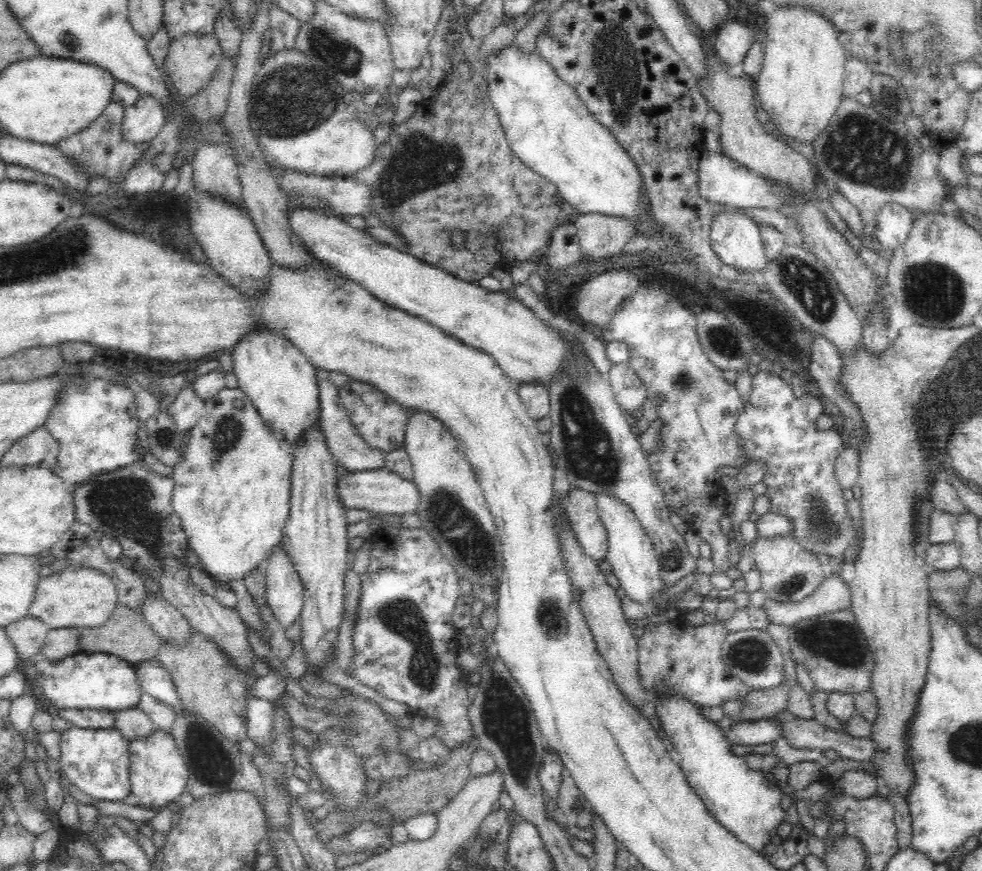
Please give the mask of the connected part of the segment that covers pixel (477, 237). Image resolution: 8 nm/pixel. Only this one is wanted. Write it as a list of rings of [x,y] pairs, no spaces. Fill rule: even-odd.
[[[463,58],[452,70],[447,80],[437,89],[438,96],[434,99],[423,99],[417,104],[414,114],[411,114],[404,122],[400,124],[393,124],[391,133],[385,141],[378,145],[374,153],[373,161],[368,165],[358,170],[352,176],[360,182],[363,182],[369,188],[371,198],[371,209],[373,214],[380,218],[382,224],[392,228],[394,233],[397,233],[400,238],[404,239],[406,247],[408,247],[407,254],[413,255],[415,258],[430,264],[431,266],[438,266],[446,270],[458,279],[476,283],[477,280],[491,275],[492,271],[496,269],[498,264],[516,264],[520,262],[527,262],[533,260],[537,253],[541,253],[547,249],[551,243],[552,232],[561,224],[563,219],[562,208],[558,203],[558,187],[552,184],[548,179],[542,175],[535,173],[534,170],[528,168],[514,155],[504,129],[500,125],[500,117],[494,109],[494,103],[490,99],[490,91],[486,82],[481,86],[477,86],[472,81],[472,74],[470,73],[470,66],[466,58]],[[452,232],[466,232],[467,248],[465,250],[455,250],[450,241]]]

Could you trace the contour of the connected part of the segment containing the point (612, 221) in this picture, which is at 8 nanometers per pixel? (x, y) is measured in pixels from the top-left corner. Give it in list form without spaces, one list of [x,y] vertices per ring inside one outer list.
[[[579,214],[573,222],[585,260],[598,261],[620,255],[624,245],[638,237],[636,225],[621,216]]]

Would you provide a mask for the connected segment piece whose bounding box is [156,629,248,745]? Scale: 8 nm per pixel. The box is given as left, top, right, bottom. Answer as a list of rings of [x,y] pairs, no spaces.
[[[191,630],[187,643],[161,643],[156,658],[173,677],[178,698],[184,710],[198,714],[210,723],[222,737],[240,745],[247,739],[247,700],[244,678],[248,673],[240,671],[236,661],[228,657],[228,653],[214,641],[196,631]]]

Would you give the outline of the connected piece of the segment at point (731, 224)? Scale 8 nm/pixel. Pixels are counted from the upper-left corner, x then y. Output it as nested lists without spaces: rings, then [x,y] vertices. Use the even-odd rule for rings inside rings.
[[[724,211],[716,213],[711,226],[711,248],[715,254],[723,261],[723,264],[735,268],[740,273],[750,273],[758,271],[760,274],[764,270],[768,259],[765,254],[765,245],[762,241],[759,226],[753,222],[748,215],[742,211]]]

